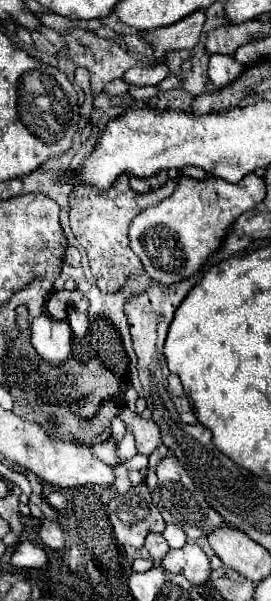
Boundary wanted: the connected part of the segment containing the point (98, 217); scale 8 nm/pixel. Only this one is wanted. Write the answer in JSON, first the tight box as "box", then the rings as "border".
{"box":[69,174,177,292],"border":[[[129,174],[119,176],[107,190],[95,190],[95,188],[87,188],[87,186],[77,186],[71,196],[69,196],[69,204],[71,204],[71,230],[75,234],[75,238],[79,240],[79,244],[85,248],[87,256],[89,256],[89,264],[91,264],[91,272],[97,280],[99,290],[103,292],[117,292],[125,286],[125,282],[131,276],[139,276],[143,272],[143,264],[137,260],[135,252],[131,252],[129,248],[129,238],[127,238],[127,230],[131,220],[145,208],[159,204],[161,200],[169,198],[175,190],[177,178],[169,178],[165,186],[153,190],[153,192],[145,192],[145,194],[137,194],[131,190],[129,186]]]}

